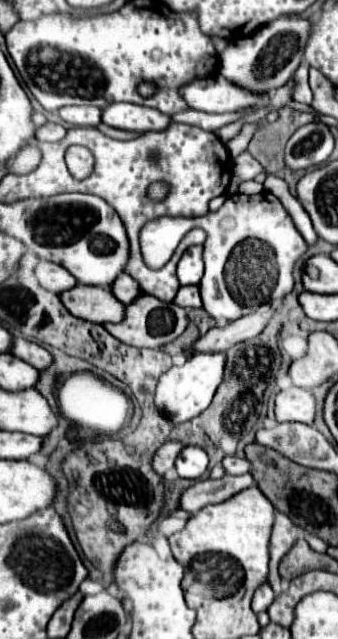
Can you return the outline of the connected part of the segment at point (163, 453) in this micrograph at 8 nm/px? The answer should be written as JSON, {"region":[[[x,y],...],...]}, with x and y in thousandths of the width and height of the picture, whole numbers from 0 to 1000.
{"region":[[[494,690],[494,693],[482,693],[464,706],[459,706],[459,712],[453,712],[453,721],[447,721],[447,728],[453,728],[453,737],[464,740],[464,743],[488,743],[494,737],[506,737],[512,734],[512,725],[518,725],[518,715],[536,709],[536,693],[524,693],[524,690]]]}

